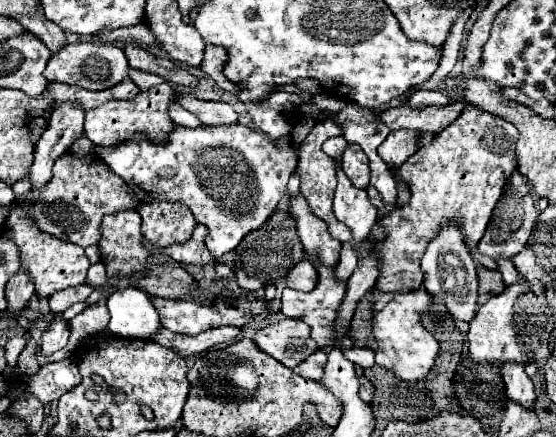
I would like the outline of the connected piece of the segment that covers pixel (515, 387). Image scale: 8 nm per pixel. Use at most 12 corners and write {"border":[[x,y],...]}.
{"border":[[504,364],[508,398],[534,408],[536,390],[522,364]]}

